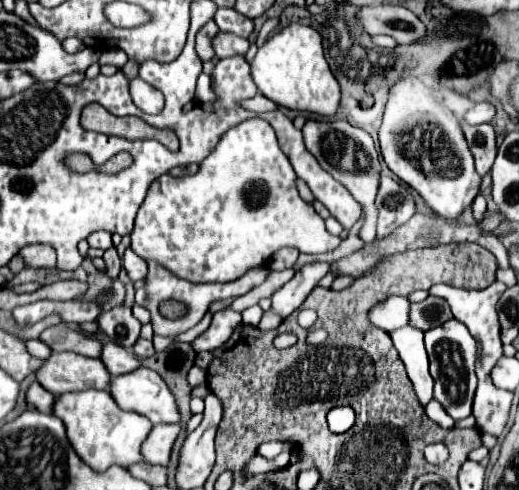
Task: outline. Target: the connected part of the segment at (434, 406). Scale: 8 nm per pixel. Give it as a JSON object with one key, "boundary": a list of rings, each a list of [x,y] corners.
{"boundary":[[[431,399],[431,401],[427,403],[425,411],[427,411],[427,415],[429,415],[433,421],[437,421],[441,427],[453,427],[453,425],[455,425],[455,421],[451,419],[451,415],[447,415],[447,411],[441,407],[441,403],[439,403],[437,399]]]}

